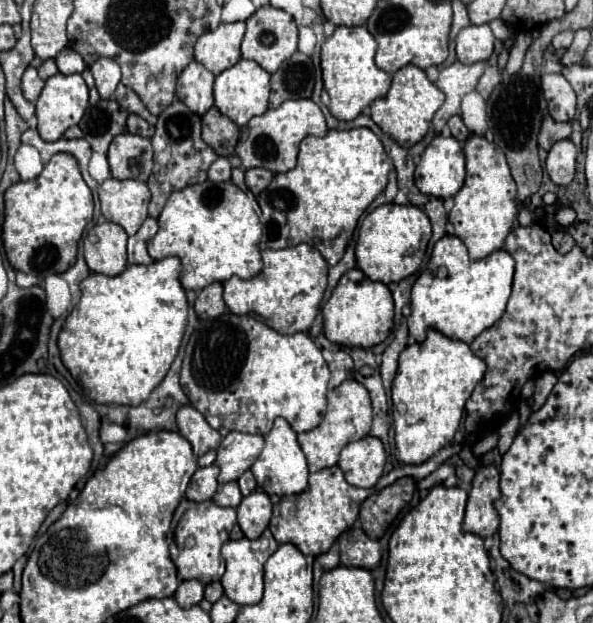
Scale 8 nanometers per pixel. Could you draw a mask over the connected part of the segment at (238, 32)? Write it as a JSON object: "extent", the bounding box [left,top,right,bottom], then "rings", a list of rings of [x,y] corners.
{"extent":[195,22,245,75],"rings":[[[245,22],[221,23],[217,29],[207,31],[197,39],[195,59],[213,75],[219,75],[241,59],[239,47],[245,32]]]}

